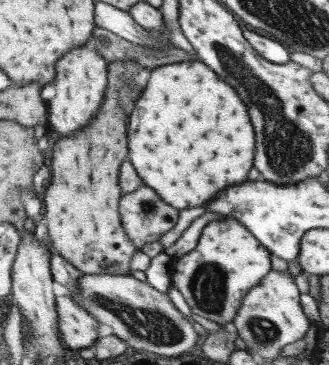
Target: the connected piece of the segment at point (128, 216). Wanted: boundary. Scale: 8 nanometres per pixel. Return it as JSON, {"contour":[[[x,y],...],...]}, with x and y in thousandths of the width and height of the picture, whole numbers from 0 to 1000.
{"contour":[[[444,504],[368,540],[362,581],[371,622],[419,685],[483,660],[535,616],[544,589],[544,575],[492,551]]]}

